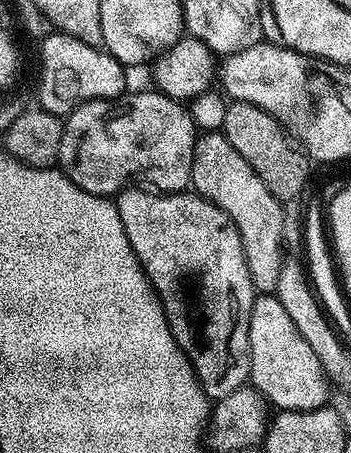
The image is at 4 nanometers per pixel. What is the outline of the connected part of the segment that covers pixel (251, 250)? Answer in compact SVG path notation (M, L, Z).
M203 132L196 137L190 189L200 194L206 202L221 208L221 212L233 220L241 236L241 248L245 252L251 283L259 294L274 294L281 265L276 259L275 249L275 238L279 232L278 210L259 184L257 172L249 168L249 160L245 160L245 156L241 156L241 152L229 144L223 133Z

